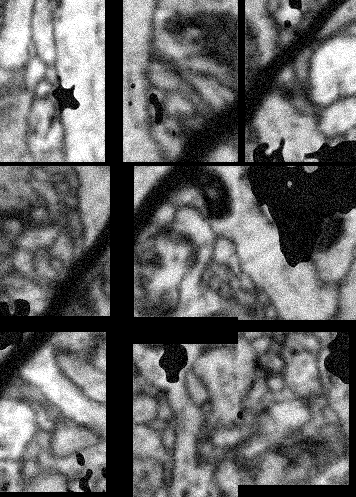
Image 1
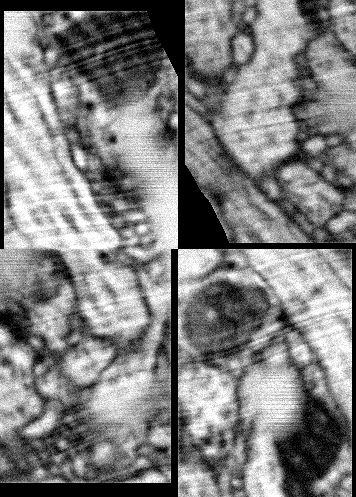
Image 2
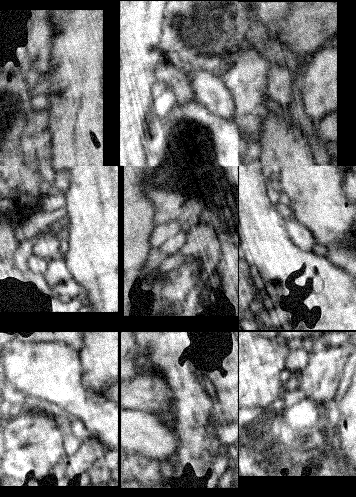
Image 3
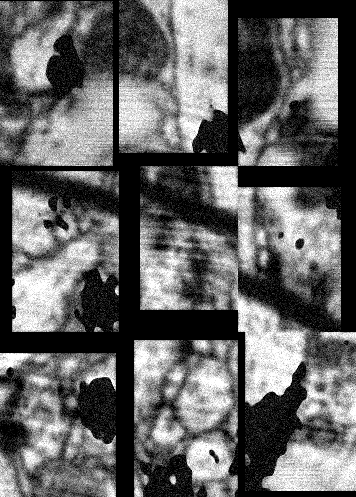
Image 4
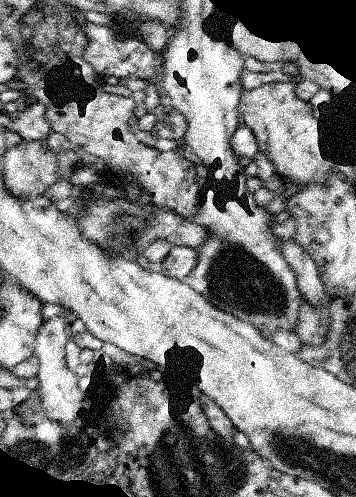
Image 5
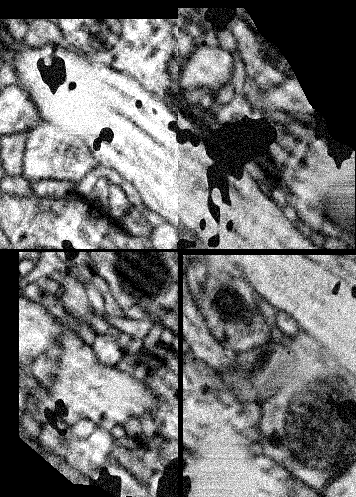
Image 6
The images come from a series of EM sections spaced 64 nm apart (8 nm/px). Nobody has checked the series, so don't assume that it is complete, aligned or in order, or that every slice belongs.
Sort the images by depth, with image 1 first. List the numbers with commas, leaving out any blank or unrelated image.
1, 3, 2, 5, 4, 6

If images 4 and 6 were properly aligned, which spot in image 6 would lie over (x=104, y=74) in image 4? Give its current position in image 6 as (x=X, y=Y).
(x=295, y=429)

